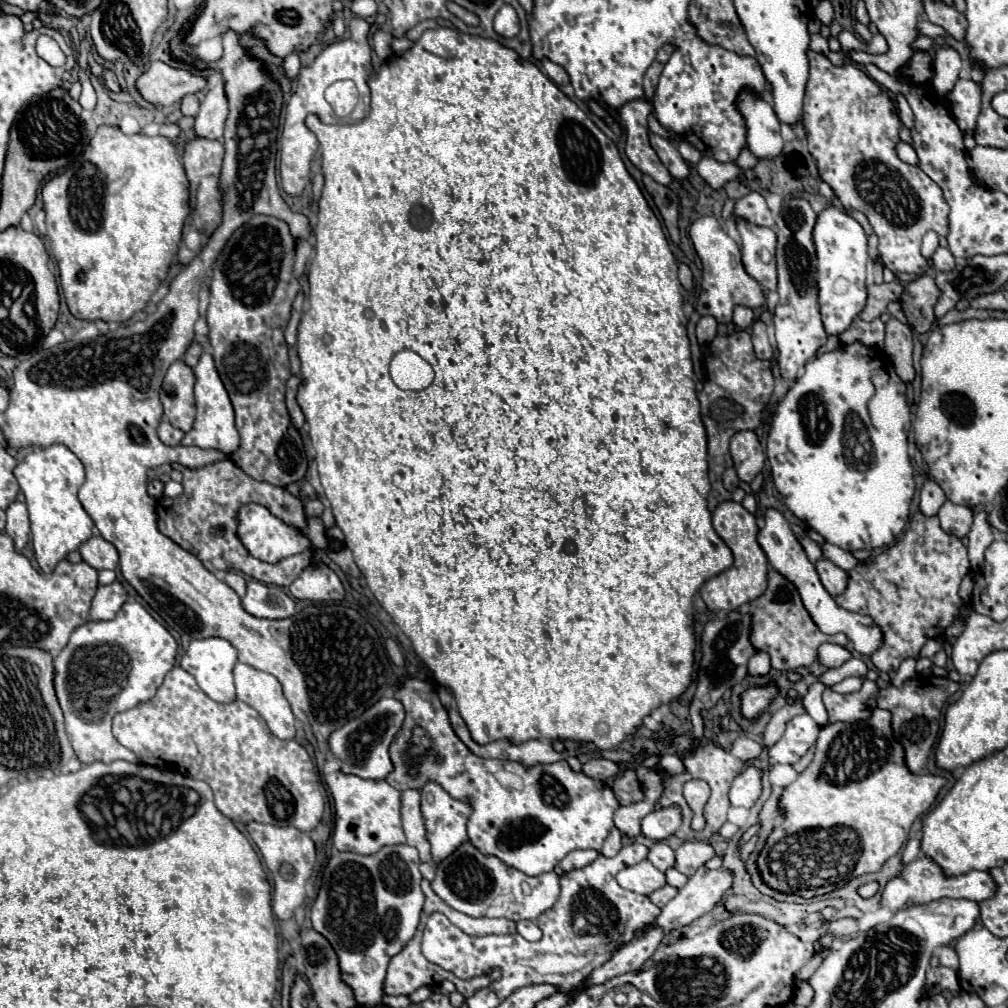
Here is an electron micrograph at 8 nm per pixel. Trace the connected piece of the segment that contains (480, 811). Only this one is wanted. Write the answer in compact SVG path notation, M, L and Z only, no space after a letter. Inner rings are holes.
M400 679L400 687L394 691L394 697L400 699L406 707L406 721L404 727L400 731L400 735L396 735L396 743L392 743L392 763L394 763L394 771L392 775L388 775L388 783L398 789L422 789L424 783L428 779L440 783L454 799L464 799L470 801L472 805L472 815L468 819L468 837L470 841L484 851L486 855L496 855L500 857L504 863L508 863L510 867L516 867L518 871L526 873L526 875L540 875L546 871L552 871L566 853L574 851L574 849L596 849L600 851L602 841L608 837L610 829L614 827L612 815L614 811L620 807L620 803L616 801L612 789L604 783L604 781L596 781L586 777L584 773L576 773L570 769L570 765L562 759L550 765L534 765L534 767L524 767L524 763L520 761L500 761L500 759L482 759L476 757L454 733L448 713L442 707L438 693L434 689L432 683L428 681L420 681L420 679ZM412 725L420 725L430 739L434 741L434 747L430 747L422 759L418 761L418 773L412 777L408 775L408 751L410 751L410 737L412 737ZM498 771L510 771L518 777L520 785L518 787L506 787L504 783L500 783L496 779Z

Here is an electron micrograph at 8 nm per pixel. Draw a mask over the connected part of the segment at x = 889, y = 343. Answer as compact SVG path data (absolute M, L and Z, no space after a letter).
M890 317L886 323L886 345L884 351L890 355L896 373L904 383L914 381L914 365L912 365L912 331L898 319Z

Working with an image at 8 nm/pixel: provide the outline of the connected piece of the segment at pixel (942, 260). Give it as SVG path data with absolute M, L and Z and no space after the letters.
M938 247L936 253L932 255L932 261L938 271L952 271L952 267L954 267L954 257L946 247Z

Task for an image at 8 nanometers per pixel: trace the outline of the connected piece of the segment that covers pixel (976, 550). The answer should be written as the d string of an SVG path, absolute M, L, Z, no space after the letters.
M980 511L974 515L974 523L972 523L972 529L968 533L968 541L970 541L968 543L970 565L976 571L984 561L984 551L994 541L992 527L988 527L988 521L986 521L986 511Z

